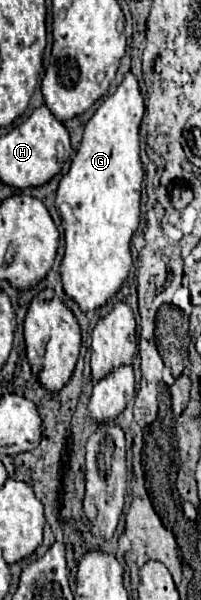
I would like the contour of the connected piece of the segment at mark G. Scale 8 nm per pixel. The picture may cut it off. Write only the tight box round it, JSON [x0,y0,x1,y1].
[56,72,144,312]

